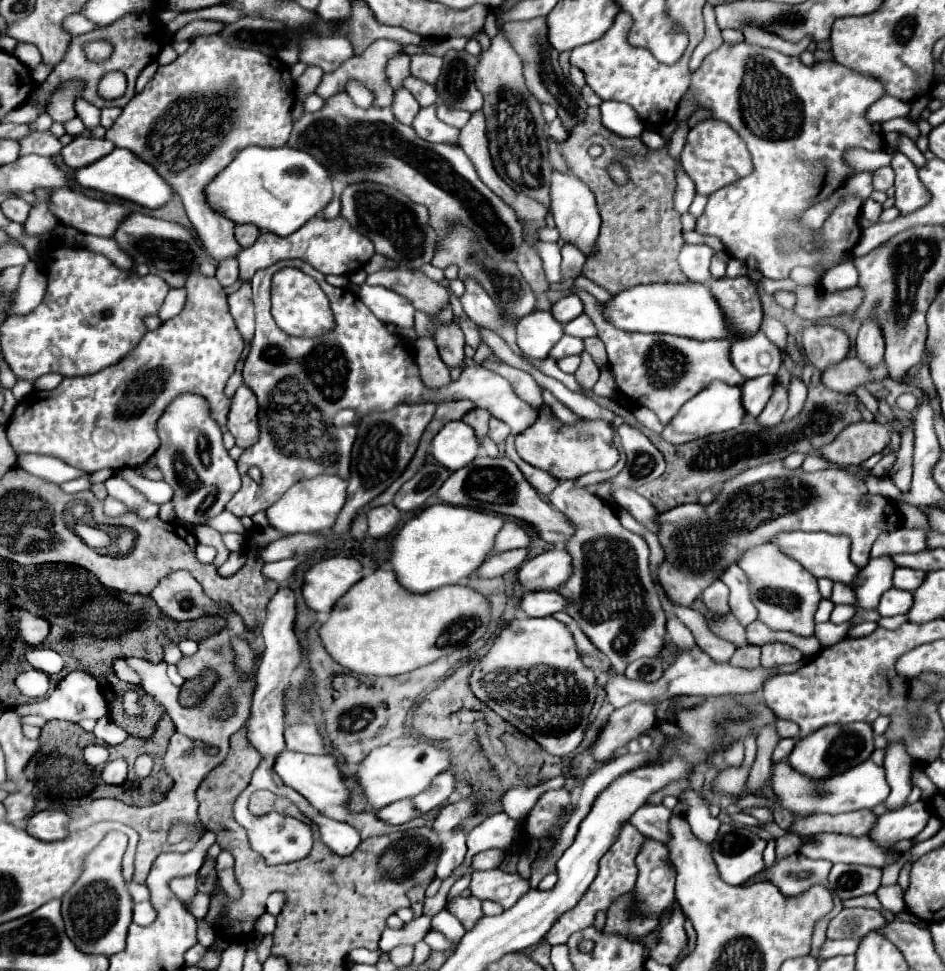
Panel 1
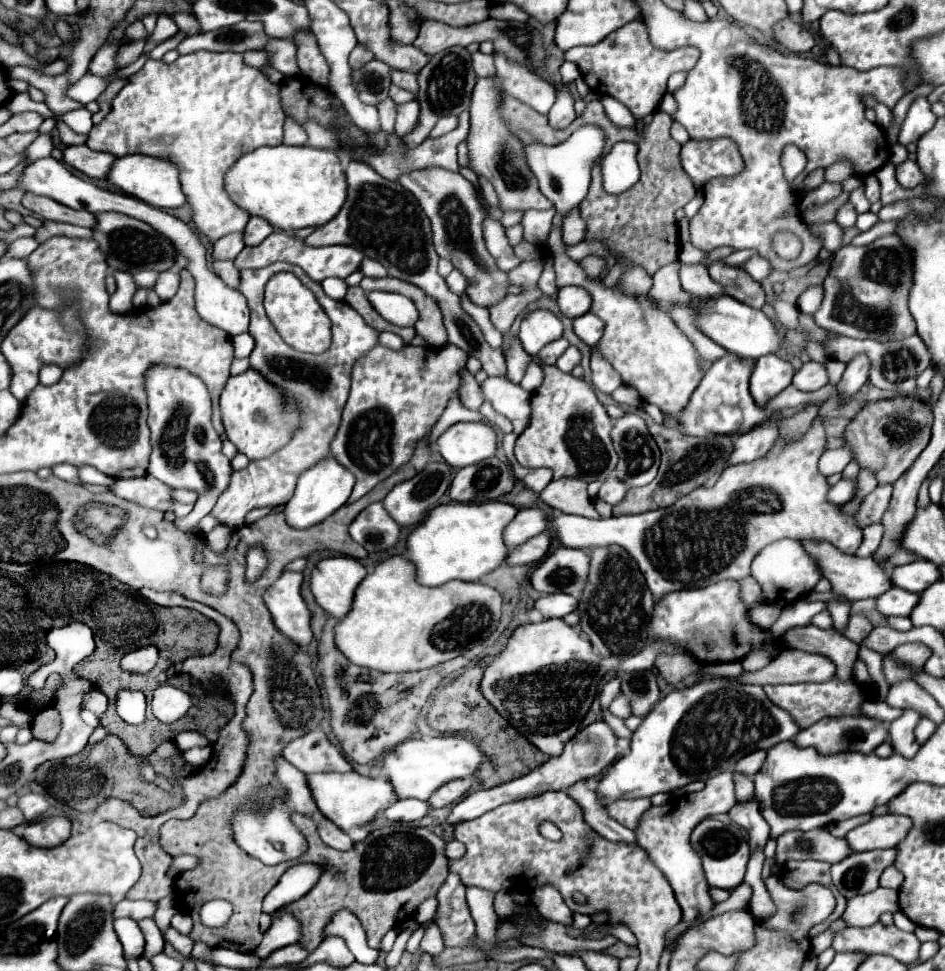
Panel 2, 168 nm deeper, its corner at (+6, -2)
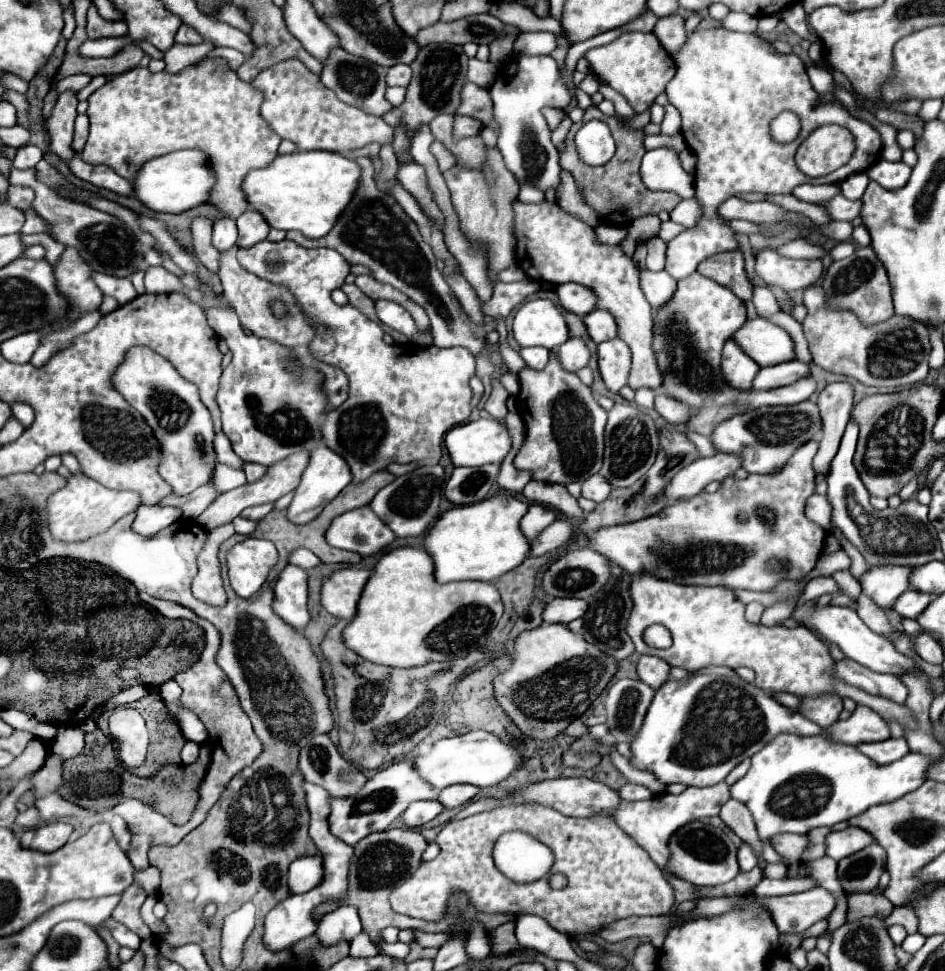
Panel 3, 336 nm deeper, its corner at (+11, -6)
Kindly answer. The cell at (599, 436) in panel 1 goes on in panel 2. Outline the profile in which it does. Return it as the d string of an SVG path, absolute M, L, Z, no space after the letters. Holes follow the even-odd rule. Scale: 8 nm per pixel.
M556 366L542 368L544 382L532 394L532 424L528 424L516 440L516 460L526 468L550 468L556 480L564 476L582 478L586 482L606 480L618 464L610 440L612 418L582 378L574 378Z

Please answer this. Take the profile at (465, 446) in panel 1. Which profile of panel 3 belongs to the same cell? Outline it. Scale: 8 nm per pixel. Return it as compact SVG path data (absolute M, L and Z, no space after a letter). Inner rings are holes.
M479 418L451 428L445 436L445 446L455 466L497 464L509 454L511 436L505 422Z

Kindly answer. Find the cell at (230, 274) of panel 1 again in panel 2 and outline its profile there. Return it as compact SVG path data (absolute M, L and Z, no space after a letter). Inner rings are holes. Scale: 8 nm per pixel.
M242 232L228 234L228 236L224 236L222 240L218 240L214 244L212 258L214 260L234 260L242 248L244 248L244 244L242 244Z

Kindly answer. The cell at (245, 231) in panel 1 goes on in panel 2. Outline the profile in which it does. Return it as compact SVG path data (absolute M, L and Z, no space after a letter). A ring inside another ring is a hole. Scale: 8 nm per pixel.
M252 216L244 228L244 244L246 246L258 246L268 234L272 234L274 228L270 224L266 224L264 218Z

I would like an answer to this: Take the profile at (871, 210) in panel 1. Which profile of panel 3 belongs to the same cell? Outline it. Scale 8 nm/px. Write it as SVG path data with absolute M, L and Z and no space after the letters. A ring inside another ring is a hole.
M857 172L857 174L849 176L847 180L843 180L843 182L839 184L839 188L841 188L841 194L843 194L845 198L849 198L849 200L859 200L859 198L863 196L867 184L869 184L869 176L867 176L865 172Z

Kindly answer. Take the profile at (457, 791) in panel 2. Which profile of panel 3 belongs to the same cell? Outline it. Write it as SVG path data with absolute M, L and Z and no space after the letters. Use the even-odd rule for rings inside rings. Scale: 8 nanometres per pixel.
M455 784L449 788L443 788L437 796L437 800L445 806L445 808L461 808L467 802L471 802L475 796L479 794L477 786L471 784Z

